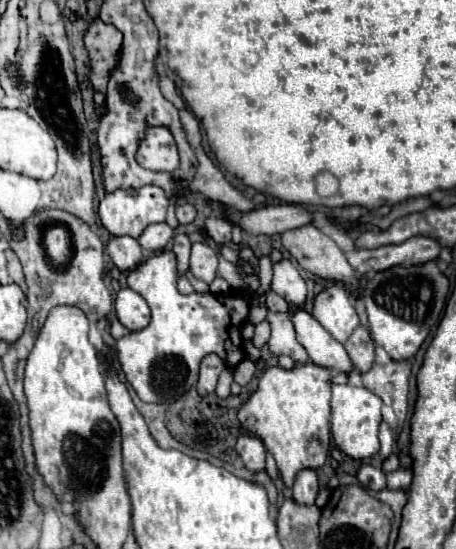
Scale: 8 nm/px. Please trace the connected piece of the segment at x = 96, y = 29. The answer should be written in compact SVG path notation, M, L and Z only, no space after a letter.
M94 20L86 32L86 48L92 58L92 86L94 86L94 102L96 108L104 106L104 88L108 82L108 72L116 66L116 56L122 44L122 36L116 28L104 24L102 20Z

